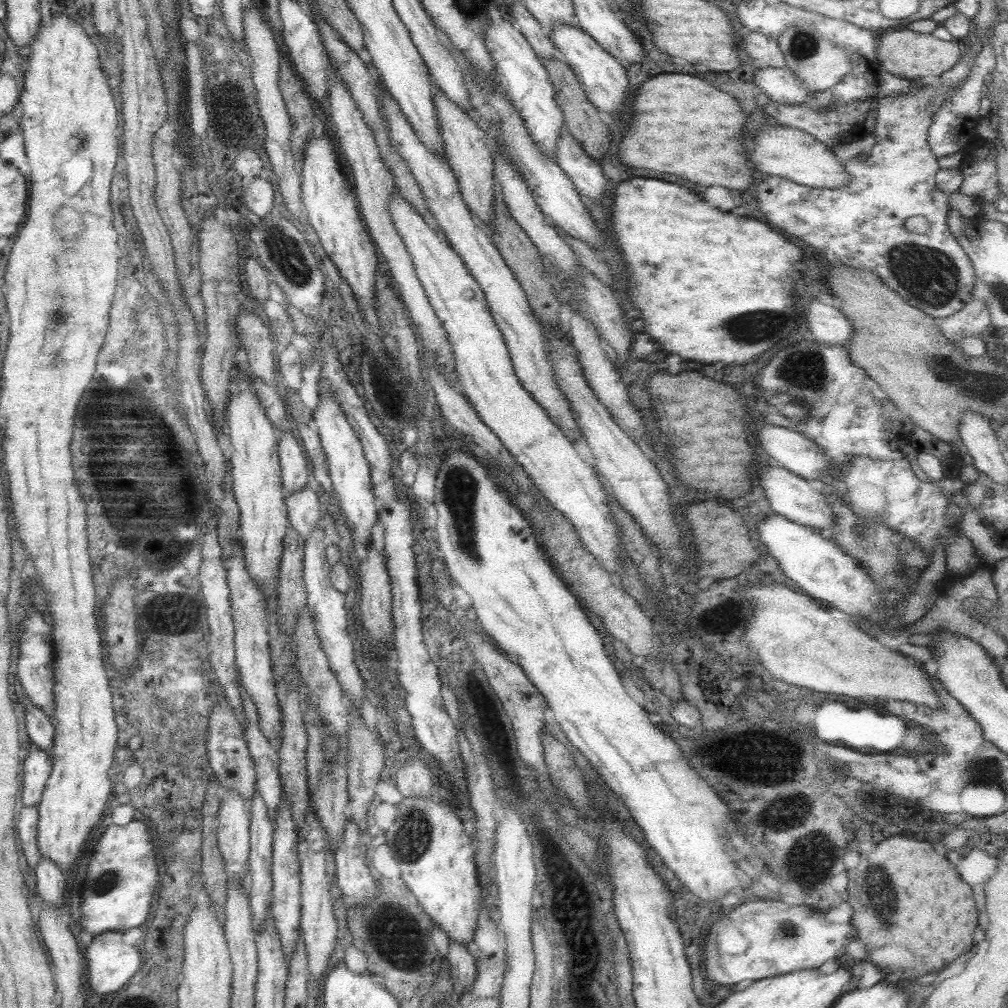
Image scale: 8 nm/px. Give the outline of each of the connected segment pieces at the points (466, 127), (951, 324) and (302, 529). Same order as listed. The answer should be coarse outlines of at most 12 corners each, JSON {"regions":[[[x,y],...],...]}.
{"regions":[[[433,88],[445,160],[469,212],[493,218],[494,140]],[[970,298],[938,326],[950,342],[978,338],[990,327],[983,301]],[[306,487],[285,498],[288,526],[301,538],[322,525],[321,493]]]}

